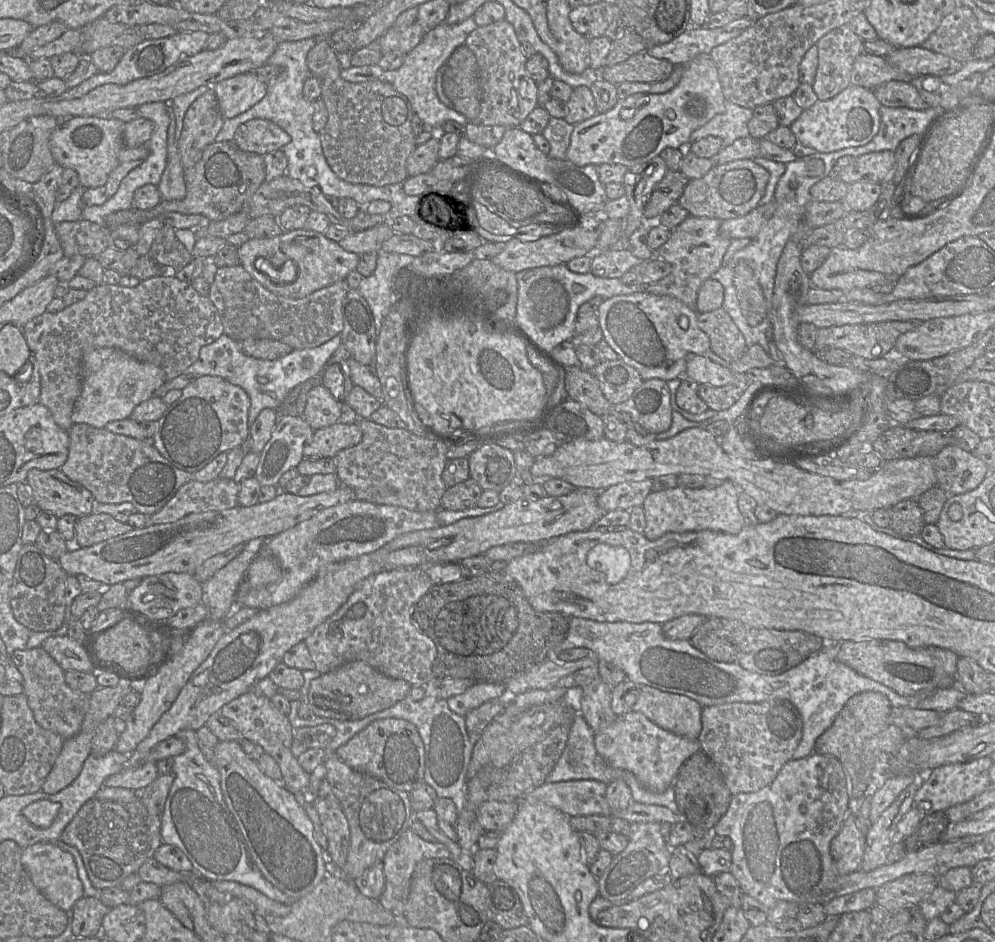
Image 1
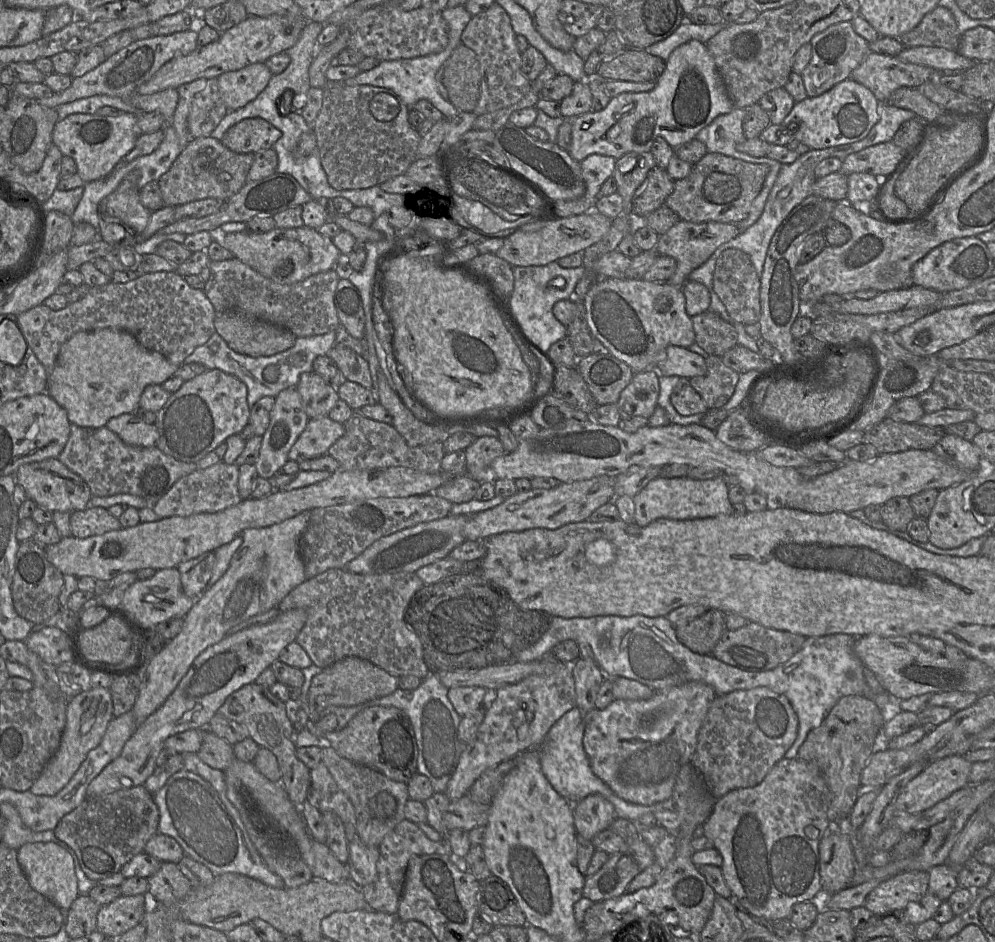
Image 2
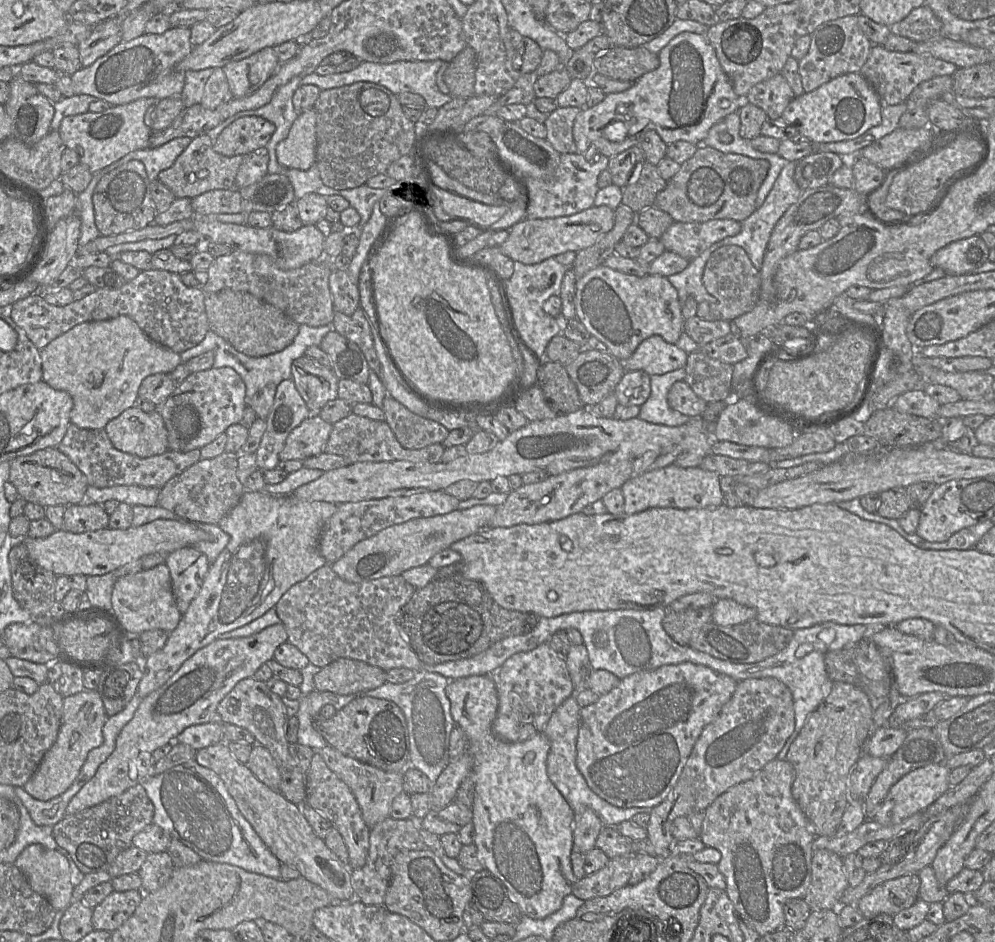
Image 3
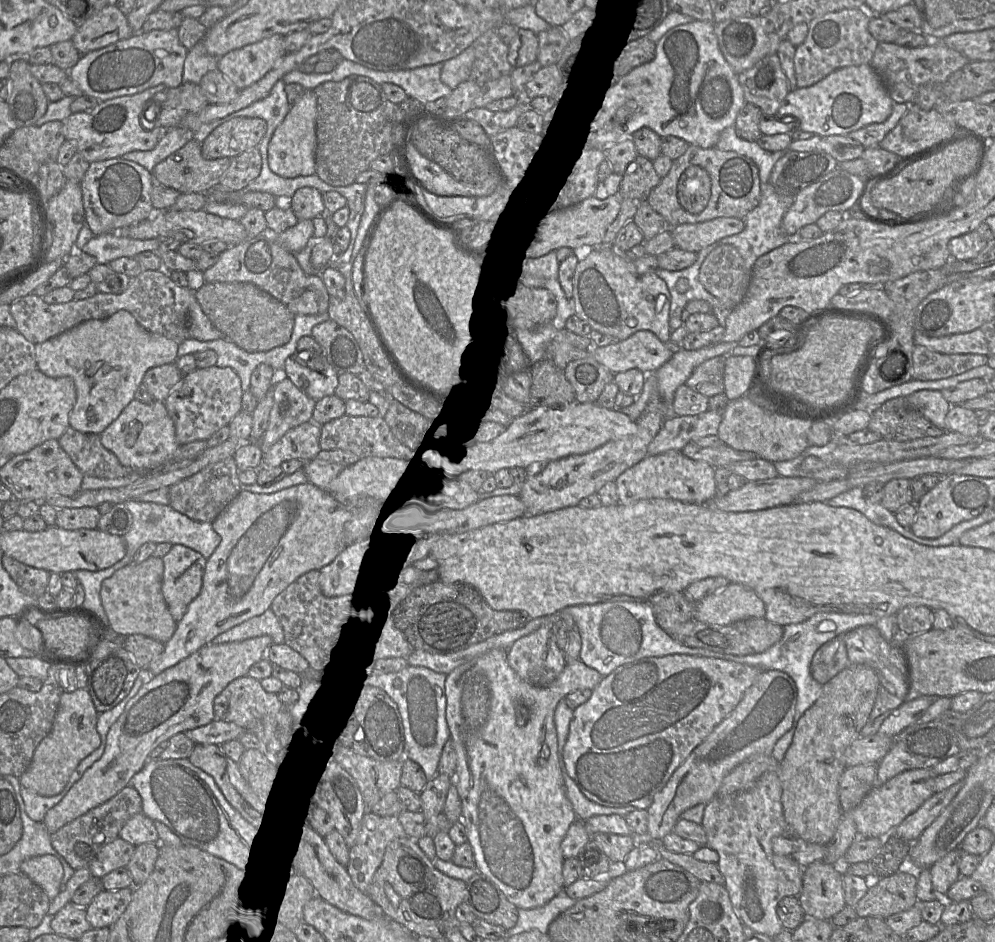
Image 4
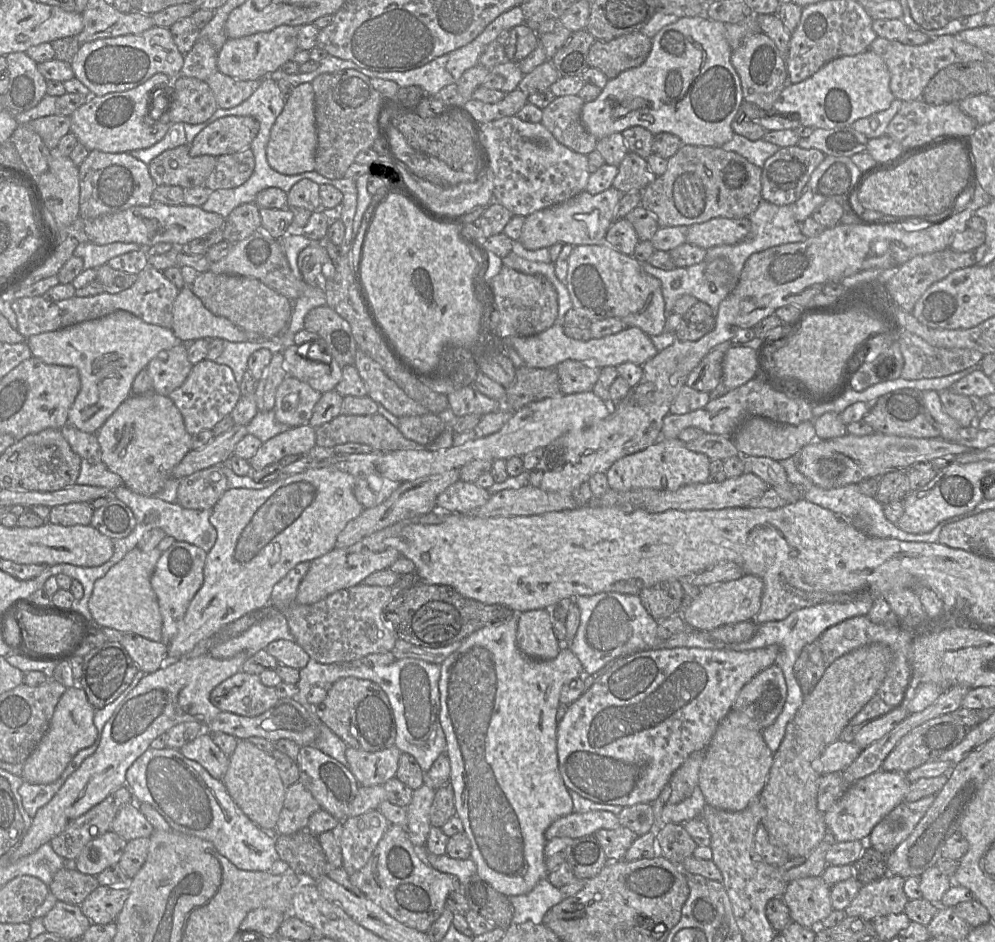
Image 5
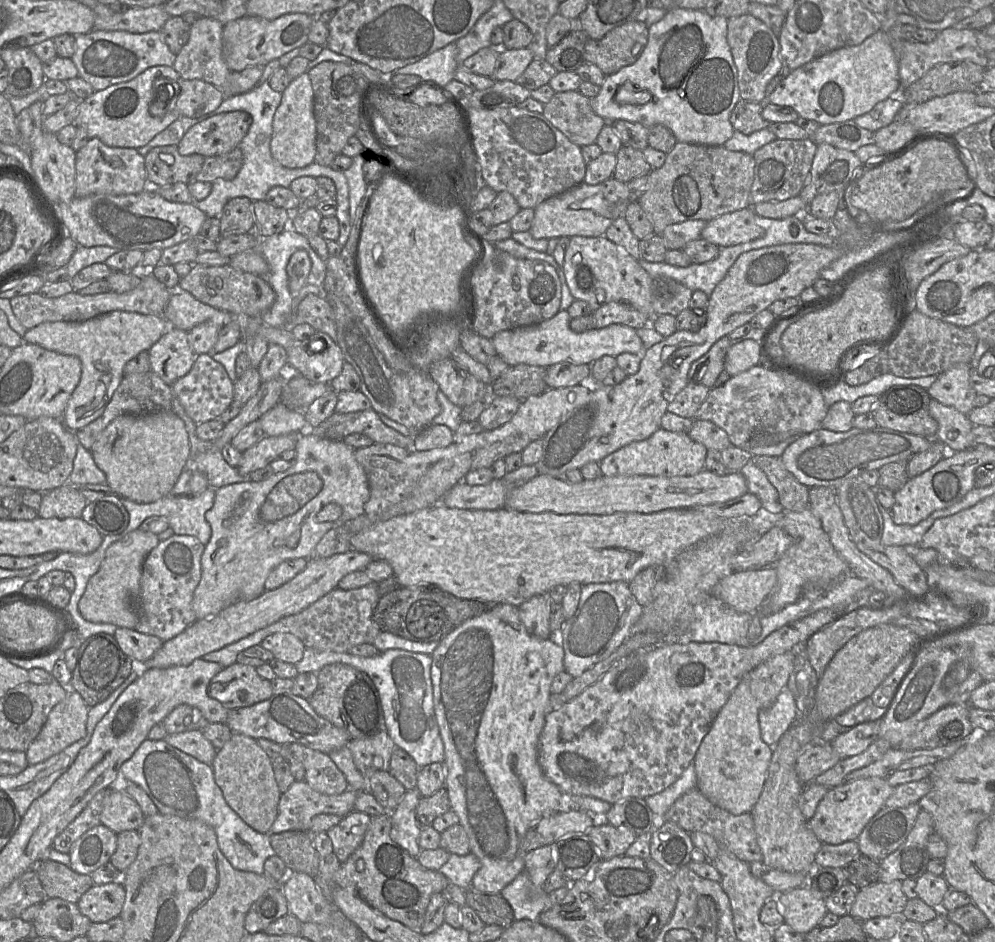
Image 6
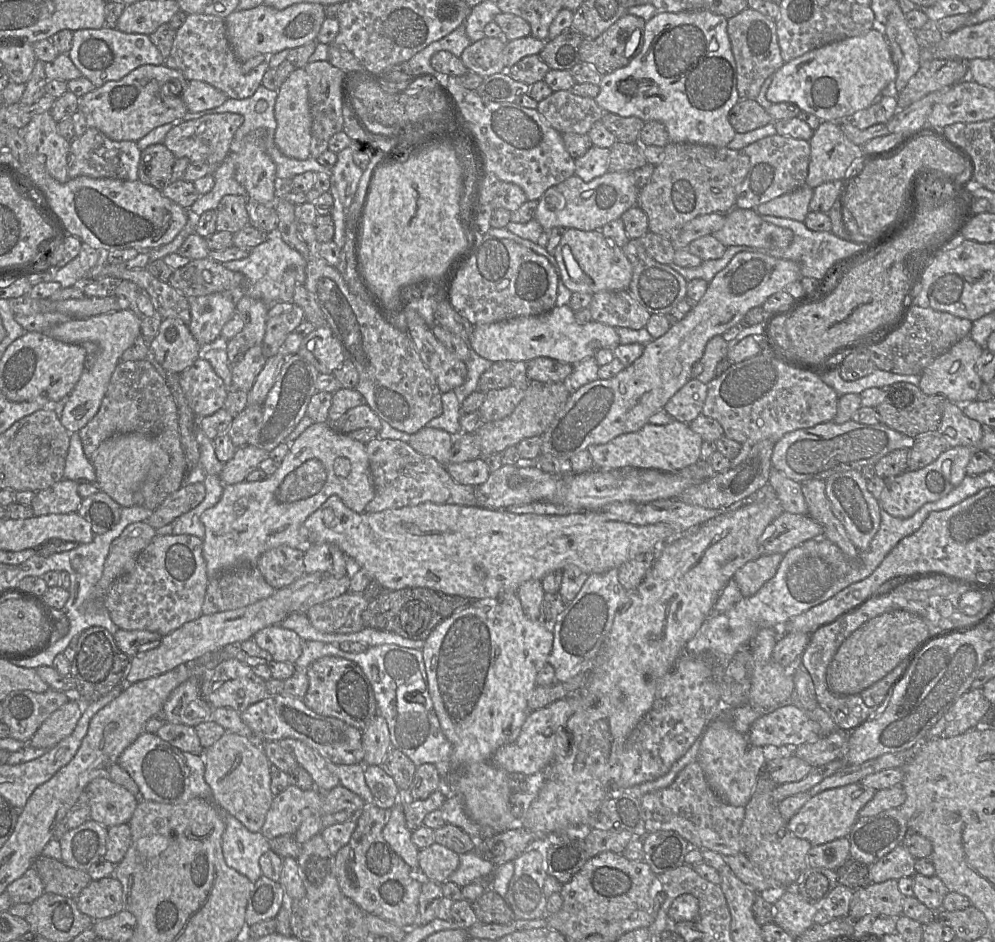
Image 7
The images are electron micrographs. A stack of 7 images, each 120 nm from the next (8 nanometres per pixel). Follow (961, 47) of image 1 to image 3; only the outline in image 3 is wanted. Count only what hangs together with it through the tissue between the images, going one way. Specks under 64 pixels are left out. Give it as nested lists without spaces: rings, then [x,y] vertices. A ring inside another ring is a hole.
[[[922,5],[918,8],[913,9],[903,20],[896,22],[890,26],[891,33],[899,36],[907,37],[915,42],[926,42],[936,38],[947,38],[947,37],[941,37],[941,29],[942,29],[942,22],[934,14],[931,8],[929,8],[926,5]]]

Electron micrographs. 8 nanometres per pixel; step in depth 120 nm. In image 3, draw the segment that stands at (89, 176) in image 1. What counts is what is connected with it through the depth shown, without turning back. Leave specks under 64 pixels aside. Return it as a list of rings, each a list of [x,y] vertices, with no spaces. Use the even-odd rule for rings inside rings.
[[[140,98],[127,104],[110,106],[99,113],[66,116],[58,132],[66,148],[79,155],[79,163],[95,173],[132,151],[149,147],[153,131],[145,124],[145,114],[156,102],[154,98]]]

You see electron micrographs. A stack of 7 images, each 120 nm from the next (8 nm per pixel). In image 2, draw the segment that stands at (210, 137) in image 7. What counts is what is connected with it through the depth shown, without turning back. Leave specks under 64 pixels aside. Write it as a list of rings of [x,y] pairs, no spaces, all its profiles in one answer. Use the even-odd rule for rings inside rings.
[[[247,118],[231,126],[220,140],[236,153],[257,153],[273,147],[281,131],[262,118]]]

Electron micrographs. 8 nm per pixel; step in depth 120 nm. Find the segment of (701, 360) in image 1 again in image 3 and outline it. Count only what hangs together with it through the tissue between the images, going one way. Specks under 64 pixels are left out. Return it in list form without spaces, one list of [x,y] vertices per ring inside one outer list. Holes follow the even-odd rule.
[[[660,335],[643,340],[634,353],[620,360],[625,372],[643,370],[649,375],[662,375],[685,367],[689,354],[666,342]]]

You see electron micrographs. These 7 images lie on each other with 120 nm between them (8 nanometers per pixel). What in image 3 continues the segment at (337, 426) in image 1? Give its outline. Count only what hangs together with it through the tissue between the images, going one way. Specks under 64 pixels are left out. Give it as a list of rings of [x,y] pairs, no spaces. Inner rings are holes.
[[[311,414],[288,435],[280,461],[301,460],[317,456],[323,452],[333,424],[324,421],[318,414]]]

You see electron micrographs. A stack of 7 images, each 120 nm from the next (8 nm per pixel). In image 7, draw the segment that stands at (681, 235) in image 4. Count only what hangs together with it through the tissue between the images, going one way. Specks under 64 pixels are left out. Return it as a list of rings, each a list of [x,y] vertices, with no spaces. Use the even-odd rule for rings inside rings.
[[[733,208],[723,227],[712,235],[724,246],[752,246],[783,249],[793,240],[793,232],[764,221],[755,209]]]

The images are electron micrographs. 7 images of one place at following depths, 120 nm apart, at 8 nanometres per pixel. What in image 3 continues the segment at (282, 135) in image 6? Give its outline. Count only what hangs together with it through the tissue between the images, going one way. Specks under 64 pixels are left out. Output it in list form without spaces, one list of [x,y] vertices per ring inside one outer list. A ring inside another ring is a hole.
[[[314,108],[298,115],[287,137],[276,147],[276,158],[280,165],[305,171],[315,163],[316,120]]]

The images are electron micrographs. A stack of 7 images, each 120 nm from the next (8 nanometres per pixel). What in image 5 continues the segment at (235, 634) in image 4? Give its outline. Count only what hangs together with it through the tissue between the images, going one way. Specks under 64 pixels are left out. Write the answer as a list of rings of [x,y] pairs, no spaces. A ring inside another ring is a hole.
[[[271,605],[257,611],[262,611],[261,620],[235,637],[218,641],[214,639],[209,654],[218,659],[231,658],[240,652],[246,652],[251,656],[261,649],[265,650],[272,641],[295,640],[285,615],[280,611]]]

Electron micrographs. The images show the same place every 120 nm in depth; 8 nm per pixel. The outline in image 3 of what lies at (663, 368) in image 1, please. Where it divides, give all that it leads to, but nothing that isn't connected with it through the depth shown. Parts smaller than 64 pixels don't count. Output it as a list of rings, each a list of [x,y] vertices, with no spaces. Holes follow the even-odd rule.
[[[601,265],[576,280],[575,307],[577,319],[583,323],[591,335],[608,347],[613,357],[619,360],[629,358],[639,344],[652,335],[660,335],[666,342],[676,344],[685,331],[685,319],[682,315],[678,292],[667,277],[660,275],[647,274],[639,277]]]

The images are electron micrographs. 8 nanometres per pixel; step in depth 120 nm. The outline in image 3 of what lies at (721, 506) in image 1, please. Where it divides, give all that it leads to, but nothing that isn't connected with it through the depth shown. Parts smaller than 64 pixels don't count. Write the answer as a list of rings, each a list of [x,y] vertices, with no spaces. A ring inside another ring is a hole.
[[[676,464],[630,477],[621,486],[624,513],[631,515],[649,508],[714,508],[723,505],[720,476],[700,467],[683,468]]]

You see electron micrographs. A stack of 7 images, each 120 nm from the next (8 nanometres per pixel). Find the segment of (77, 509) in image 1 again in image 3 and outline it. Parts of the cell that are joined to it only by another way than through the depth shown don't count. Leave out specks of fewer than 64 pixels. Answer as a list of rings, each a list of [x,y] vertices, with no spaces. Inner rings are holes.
[[[48,447],[10,461],[8,482],[12,483],[19,497],[43,507],[79,504],[84,501],[88,487],[86,476],[57,447]]]

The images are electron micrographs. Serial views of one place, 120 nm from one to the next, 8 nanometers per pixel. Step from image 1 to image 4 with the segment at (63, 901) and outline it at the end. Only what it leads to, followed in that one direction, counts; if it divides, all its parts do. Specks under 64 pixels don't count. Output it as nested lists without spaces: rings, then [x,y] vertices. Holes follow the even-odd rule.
[[[53,855],[36,856],[23,861],[20,872],[39,886],[50,900],[61,892],[63,866]]]

